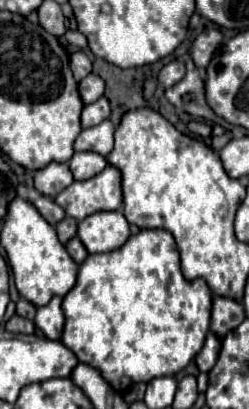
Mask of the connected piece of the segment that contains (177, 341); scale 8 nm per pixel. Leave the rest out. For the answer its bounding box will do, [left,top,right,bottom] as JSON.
[63,229,211,391]

